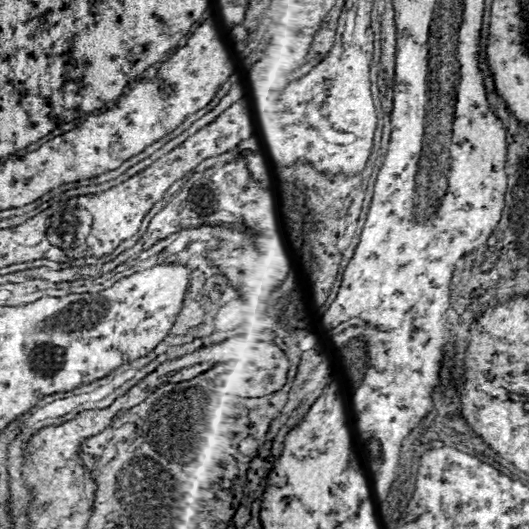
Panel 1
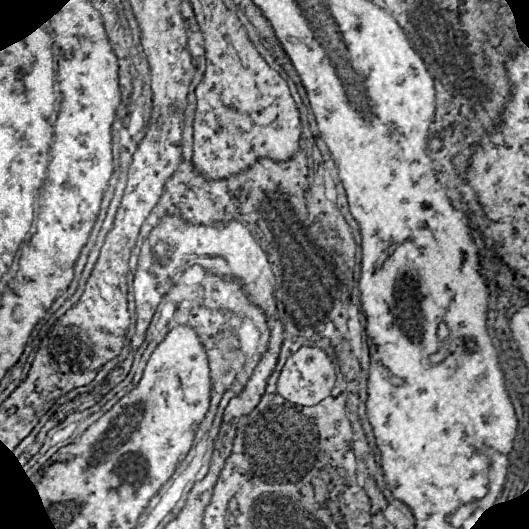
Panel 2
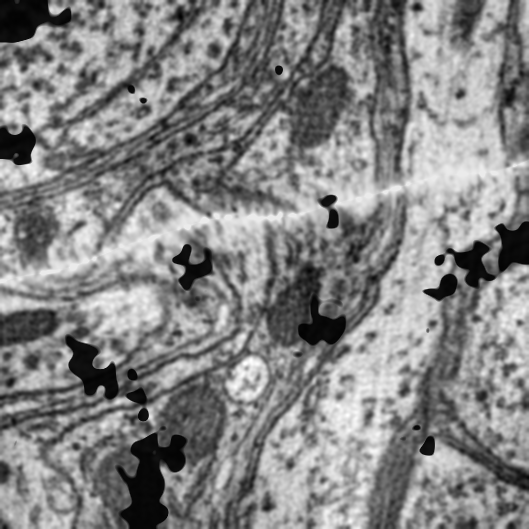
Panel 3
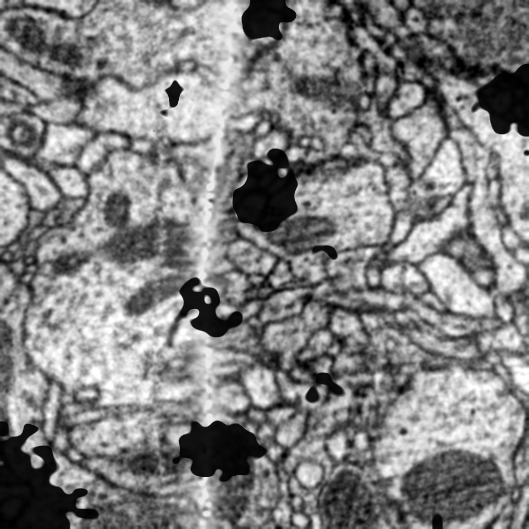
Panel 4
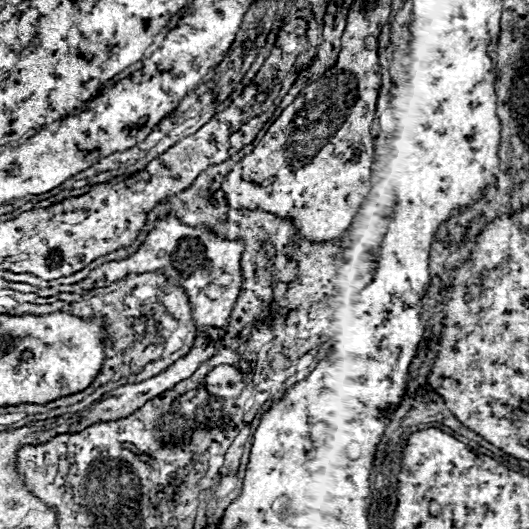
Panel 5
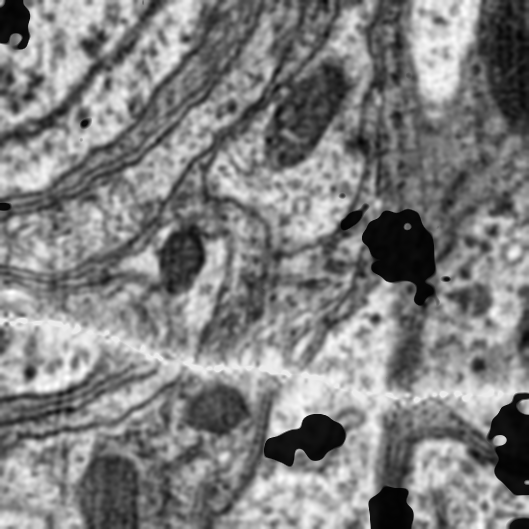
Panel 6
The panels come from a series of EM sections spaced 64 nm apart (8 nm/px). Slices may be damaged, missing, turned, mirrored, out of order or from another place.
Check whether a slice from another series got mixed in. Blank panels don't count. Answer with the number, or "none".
4

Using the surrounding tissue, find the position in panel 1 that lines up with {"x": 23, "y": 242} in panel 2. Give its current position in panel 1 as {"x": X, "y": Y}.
{"x": 91, "y": 110}

